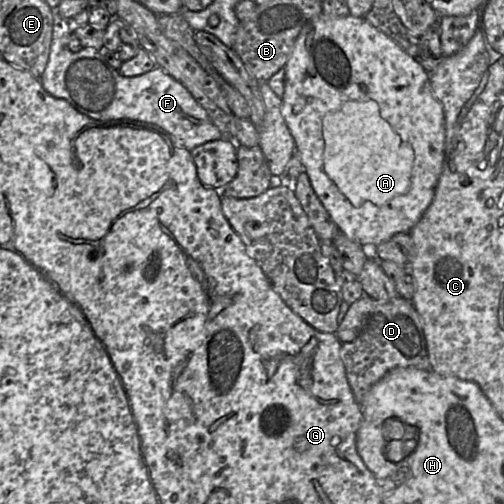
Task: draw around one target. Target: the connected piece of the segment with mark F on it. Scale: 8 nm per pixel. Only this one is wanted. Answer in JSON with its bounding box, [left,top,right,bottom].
[39,9,229,151]

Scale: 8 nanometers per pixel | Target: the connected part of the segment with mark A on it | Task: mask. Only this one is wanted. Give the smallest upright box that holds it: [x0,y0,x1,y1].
[281,14,445,249]

